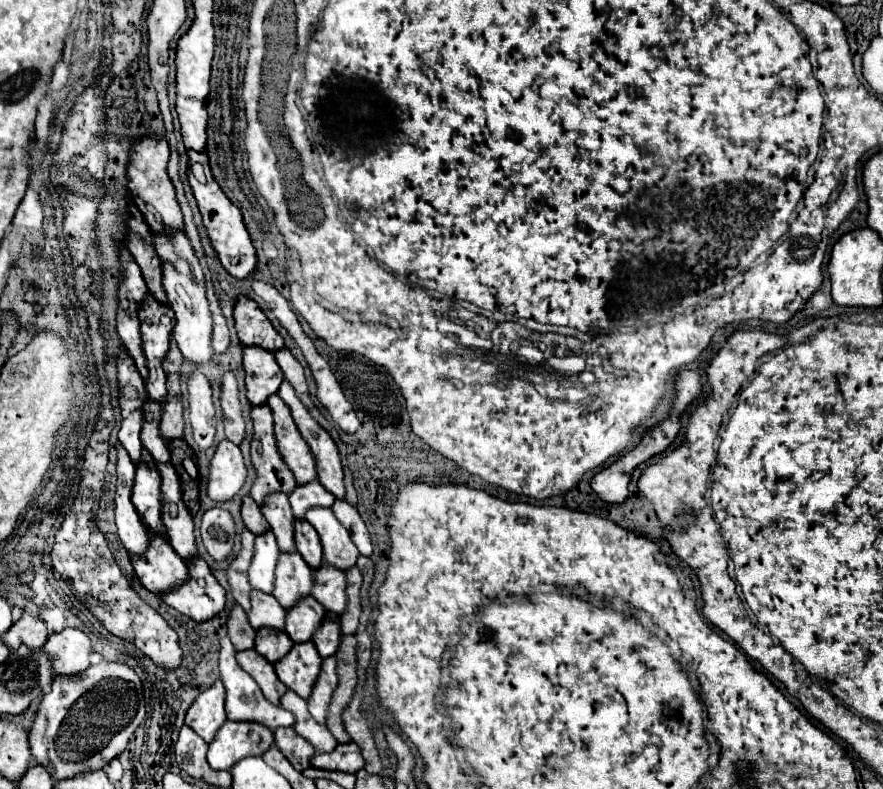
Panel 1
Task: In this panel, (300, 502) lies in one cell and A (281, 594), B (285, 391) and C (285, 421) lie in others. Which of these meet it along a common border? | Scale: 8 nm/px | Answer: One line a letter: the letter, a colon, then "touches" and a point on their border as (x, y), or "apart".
A: apart
B: touches (326, 489)
C: touches (306, 482)

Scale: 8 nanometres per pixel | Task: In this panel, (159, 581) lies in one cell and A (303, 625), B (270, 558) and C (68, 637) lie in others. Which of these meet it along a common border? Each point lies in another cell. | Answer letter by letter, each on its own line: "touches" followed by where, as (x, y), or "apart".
A: apart
B: apart
C: apart

